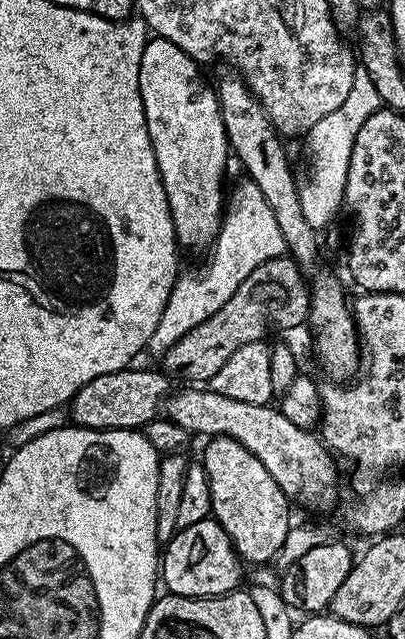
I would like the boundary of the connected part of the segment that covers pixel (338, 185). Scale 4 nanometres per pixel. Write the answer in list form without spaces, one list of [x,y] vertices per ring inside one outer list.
[[[358,69],[354,73],[354,89],[334,113],[322,117],[318,125],[308,130],[306,142],[308,151],[312,154],[312,173],[308,180],[300,183],[300,200],[302,201],[302,214],[306,222],[316,232],[323,232],[323,227],[328,227],[336,219],[336,214],[341,214],[346,193],[346,181],[350,173],[350,153],[354,153],[354,141],[358,129],[366,125],[366,121],[381,110],[382,104],[378,97],[378,89],[374,89],[374,81],[370,81],[370,73]]]

